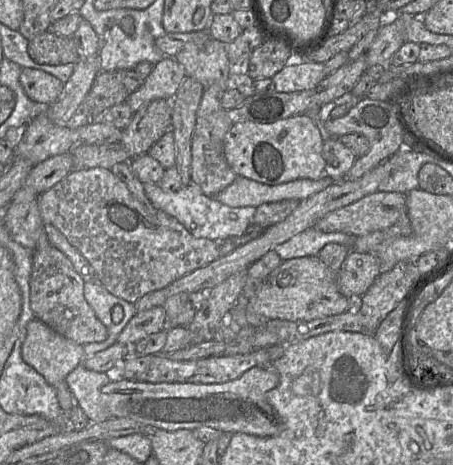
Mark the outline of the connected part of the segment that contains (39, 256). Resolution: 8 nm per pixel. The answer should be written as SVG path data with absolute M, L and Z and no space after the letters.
M50 244L34 251L29 298L34 316L61 336L81 345L107 338L106 327L83 296L83 286L83 279L60 250Z

